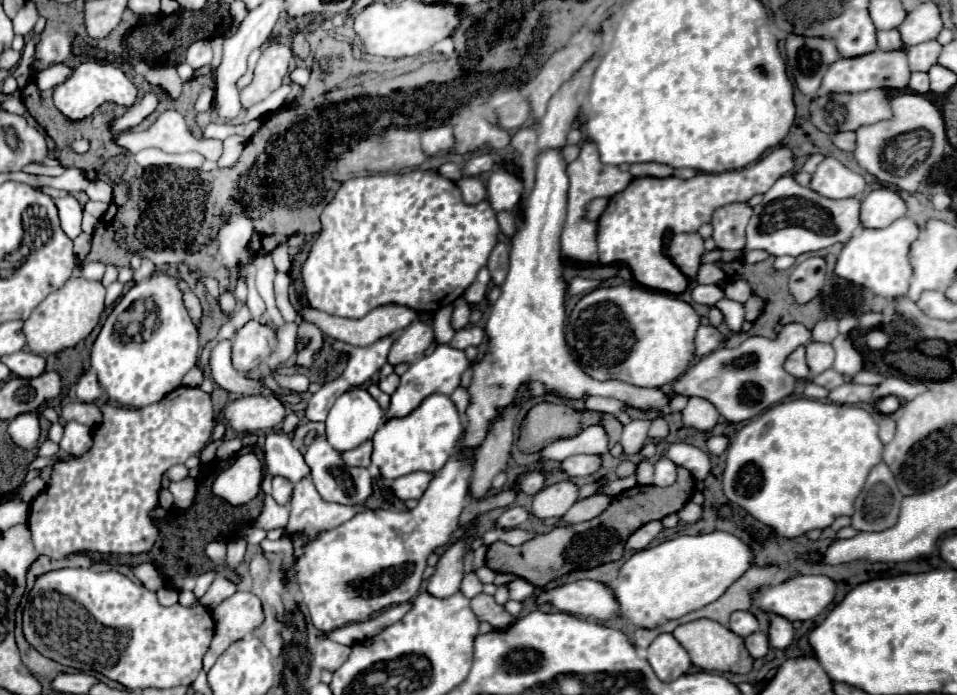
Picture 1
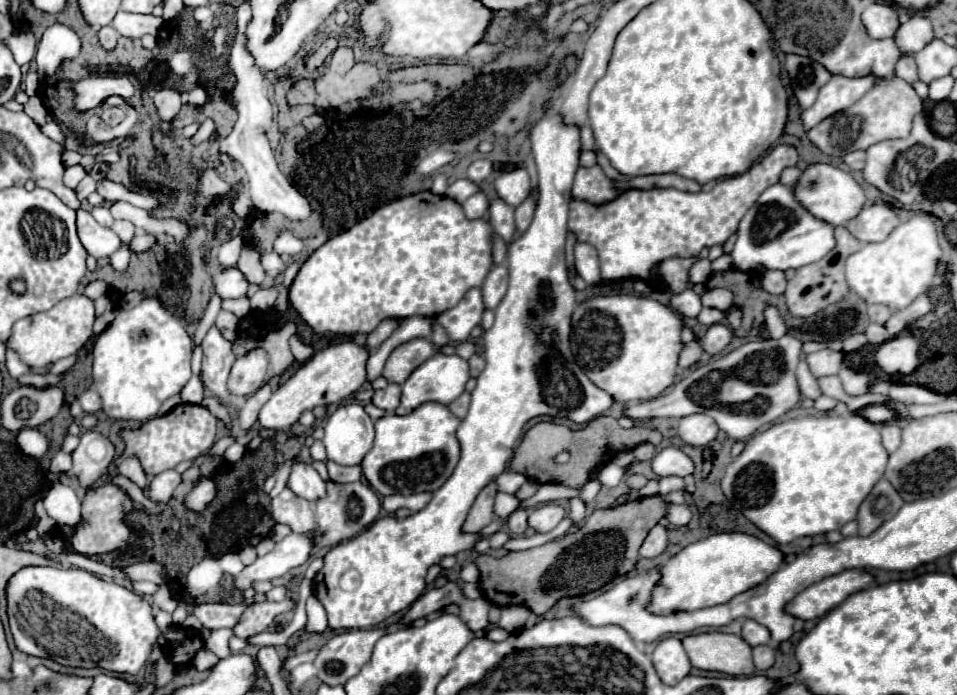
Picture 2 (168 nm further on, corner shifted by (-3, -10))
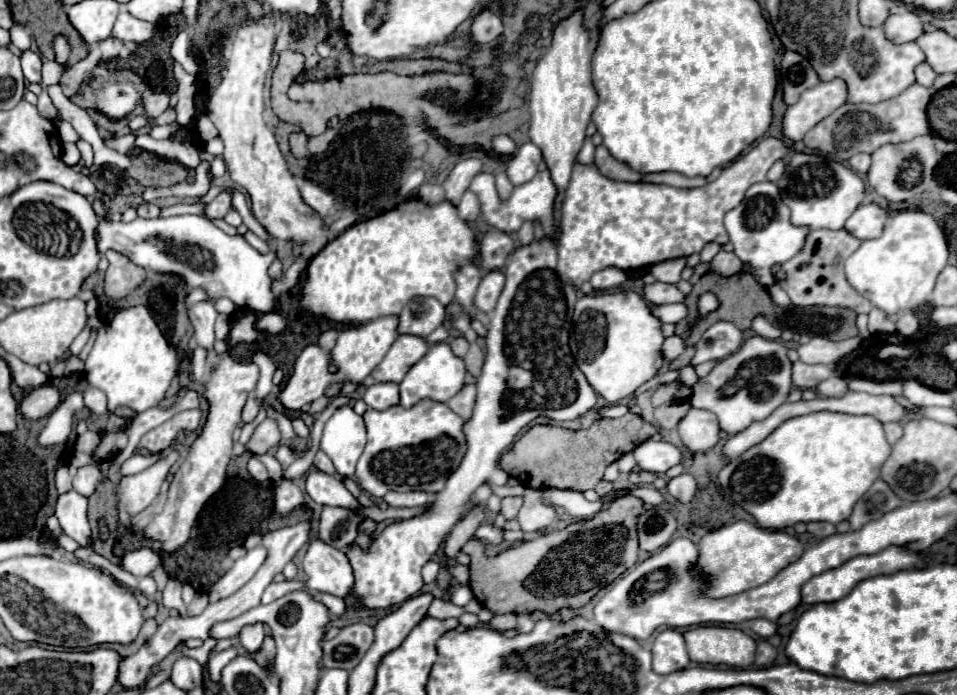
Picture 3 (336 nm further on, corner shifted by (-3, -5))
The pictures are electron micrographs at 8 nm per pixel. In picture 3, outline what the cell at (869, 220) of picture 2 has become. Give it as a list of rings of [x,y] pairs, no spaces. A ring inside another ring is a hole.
[[[861,204],[845,222],[845,230],[859,240],[879,238],[883,234],[889,214],[877,204]]]

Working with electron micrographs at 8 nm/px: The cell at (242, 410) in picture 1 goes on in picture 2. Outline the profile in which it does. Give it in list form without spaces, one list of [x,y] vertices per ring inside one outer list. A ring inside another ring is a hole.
[[[343,341],[317,351],[311,359],[307,359],[299,367],[299,371],[287,383],[283,383],[271,395],[271,399],[259,411],[259,423],[273,431],[289,431],[303,411],[313,411],[319,405],[343,401],[345,397],[349,397],[351,393],[359,391],[365,385],[367,381],[365,365],[369,355],[371,351],[367,349],[367,345],[359,345],[355,341]]]

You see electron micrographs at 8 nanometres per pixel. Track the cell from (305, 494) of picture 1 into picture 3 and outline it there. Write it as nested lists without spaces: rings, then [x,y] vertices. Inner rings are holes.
[[[257,546],[257,548],[249,550],[243,558],[239,558],[233,564],[233,568],[223,578],[219,578],[219,582],[213,584],[213,588],[209,592],[209,600],[217,602],[221,598],[235,594],[241,586],[245,586],[257,574],[257,570],[263,566],[265,558],[267,558],[267,548]]]

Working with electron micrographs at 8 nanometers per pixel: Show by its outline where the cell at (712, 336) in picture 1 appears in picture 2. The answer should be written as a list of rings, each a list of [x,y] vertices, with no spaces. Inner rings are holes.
[[[697,341],[687,343],[687,345],[683,347],[683,351],[679,353],[679,367],[681,367],[681,369],[687,369],[687,367],[695,365],[697,359],[701,357],[701,353],[703,353],[701,343],[697,343]]]

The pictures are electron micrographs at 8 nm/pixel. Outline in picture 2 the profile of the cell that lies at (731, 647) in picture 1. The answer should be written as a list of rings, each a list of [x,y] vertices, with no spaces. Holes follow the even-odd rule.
[[[721,631],[687,635],[683,647],[689,661],[697,669],[721,671],[725,675],[753,675],[755,665],[751,659],[751,645],[739,635],[727,635]]]

